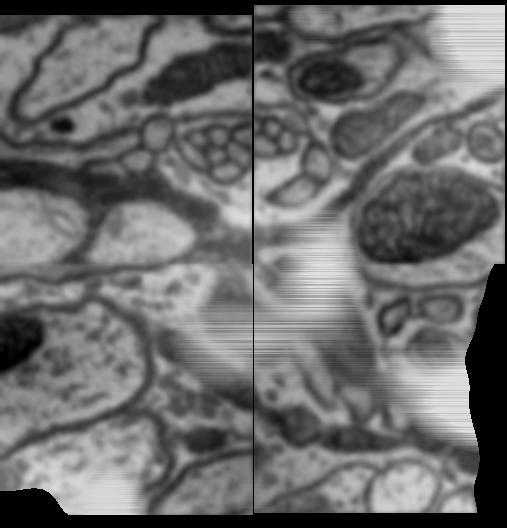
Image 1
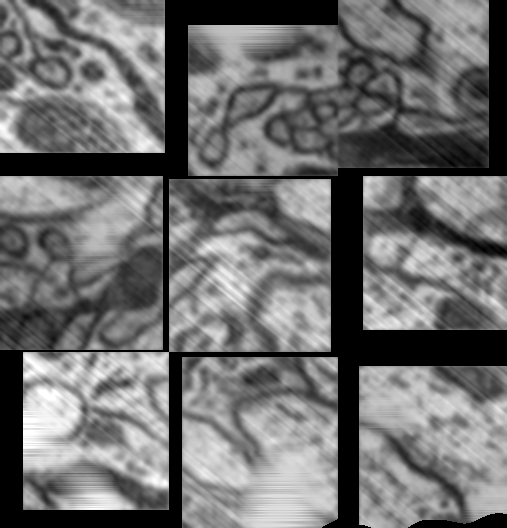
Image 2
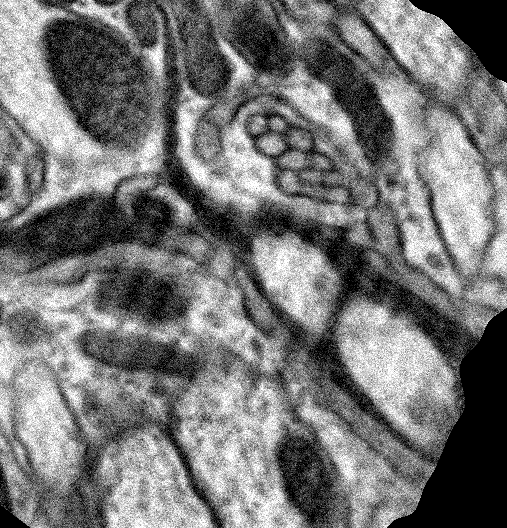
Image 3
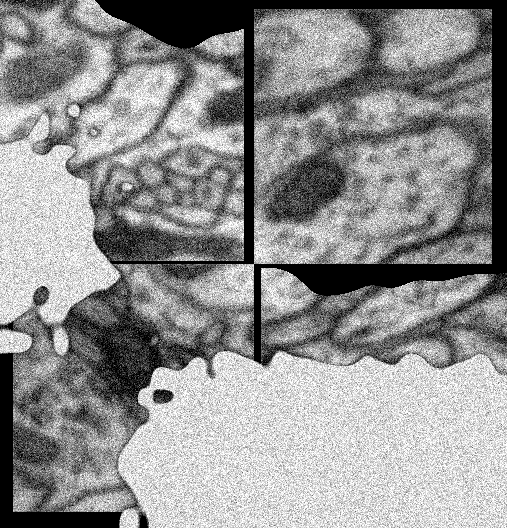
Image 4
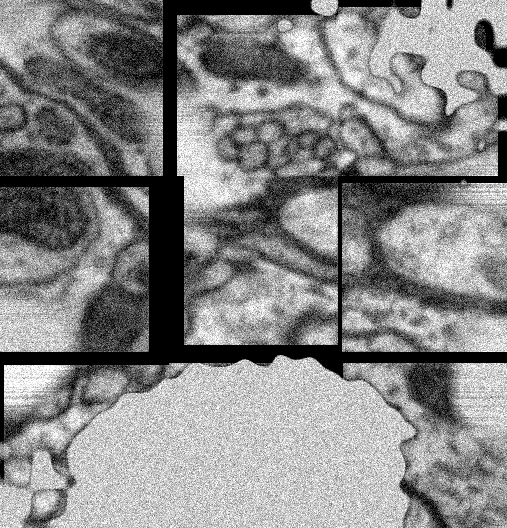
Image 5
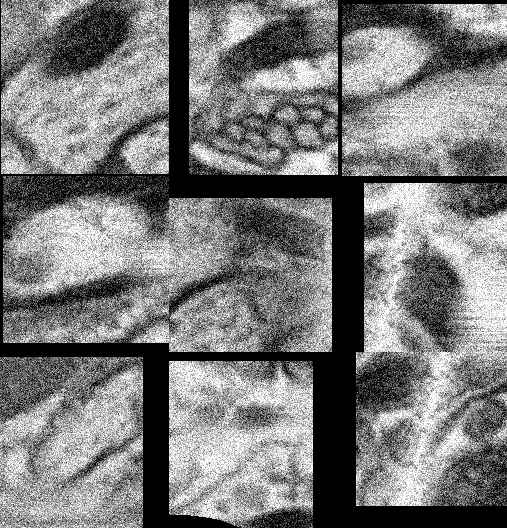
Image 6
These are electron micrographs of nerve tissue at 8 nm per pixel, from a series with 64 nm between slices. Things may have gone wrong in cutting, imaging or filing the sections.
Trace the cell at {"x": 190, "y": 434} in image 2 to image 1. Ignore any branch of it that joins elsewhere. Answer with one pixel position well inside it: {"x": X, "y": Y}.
{"x": 208, "y": 494}

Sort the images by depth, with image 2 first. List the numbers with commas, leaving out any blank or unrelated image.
2, 4, 5, 6, 3, 1

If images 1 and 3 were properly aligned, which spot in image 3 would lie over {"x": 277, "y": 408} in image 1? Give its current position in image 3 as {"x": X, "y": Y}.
{"x": 54, "y": 331}

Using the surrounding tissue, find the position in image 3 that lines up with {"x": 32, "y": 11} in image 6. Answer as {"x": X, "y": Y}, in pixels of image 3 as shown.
{"x": 365, "y": 475}

